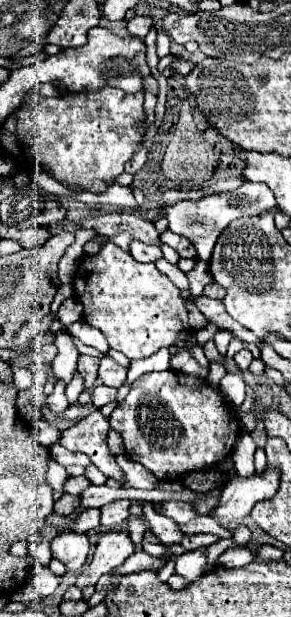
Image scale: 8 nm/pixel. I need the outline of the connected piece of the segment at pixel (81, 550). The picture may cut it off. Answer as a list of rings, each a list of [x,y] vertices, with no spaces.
[[[63,533],[51,541],[53,559],[61,561],[69,571],[83,567],[89,553],[89,539],[81,533]]]

